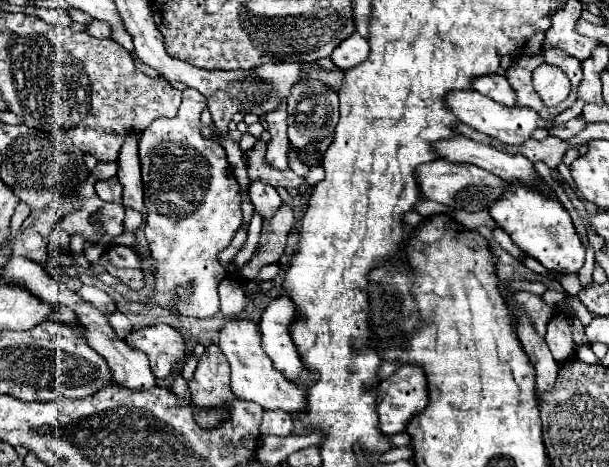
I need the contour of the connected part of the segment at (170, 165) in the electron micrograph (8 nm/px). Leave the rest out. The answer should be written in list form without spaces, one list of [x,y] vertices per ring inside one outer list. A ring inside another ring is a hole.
[[[189,88],[189,96],[183,96],[179,114],[175,118],[155,120],[139,138],[139,158],[147,208],[147,222],[143,232],[149,242],[151,258],[155,262],[153,304],[161,308],[171,308],[171,302],[175,302],[173,308],[179,314],[195,318],[207,318],[219,312],[217,286],[227,276],[227,272],[221,264],[217,264],[217,254],[231,244],[237,228],[243,222],[239,184],[233,172],[227,170],[229,164],[225,150],[217,142],[205,140],[199,130],[199,116],[205,106],[205,98],[195,88]],[[179,288],[189,288],[189,296],[179,298]]]

